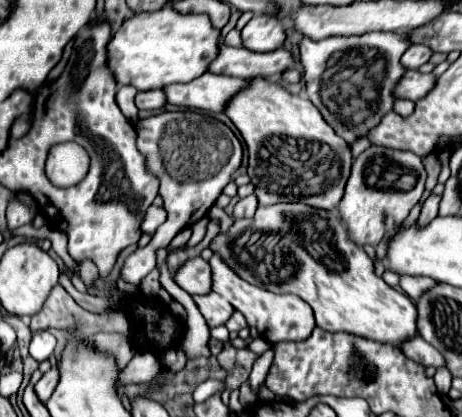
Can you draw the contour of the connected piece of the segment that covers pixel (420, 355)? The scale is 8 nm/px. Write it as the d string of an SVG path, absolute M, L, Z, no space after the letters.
M423 338L417 340L409 340L409 344L405 344L405 348L401 348L405 352L405 356L417 360L423 366L433 366L433 368L445 368L445 358L441 356L441 352L437 352L431 344L427 344Z

